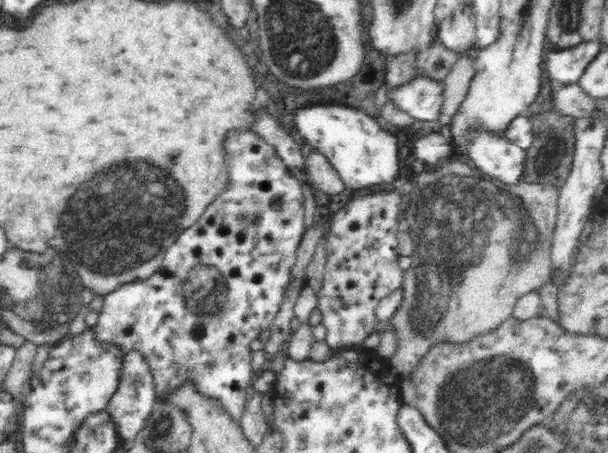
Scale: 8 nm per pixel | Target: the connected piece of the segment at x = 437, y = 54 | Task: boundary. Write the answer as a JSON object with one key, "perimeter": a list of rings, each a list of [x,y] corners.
{"perimeter":[[[437,40],[433,41],[433,46],[421,51],[415,60],[415,76],[427,77],[442,83],[449,74],[451,67],[457,62],[459,52],[452,50],[441,44]]]}

